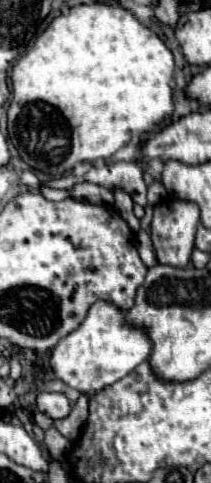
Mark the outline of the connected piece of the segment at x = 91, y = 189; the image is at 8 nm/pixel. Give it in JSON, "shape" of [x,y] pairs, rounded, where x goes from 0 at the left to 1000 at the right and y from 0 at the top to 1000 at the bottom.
{"shape":[[[427,377],[360,381],[332,393],[332,402],[341,402],[341,410],[445,418],[445,422],[483,422],[483,427],[531,427],[540,422],[540,402],[521,393],[502,393],[483,385],[455,385],[455,381],[427,381]]]}

